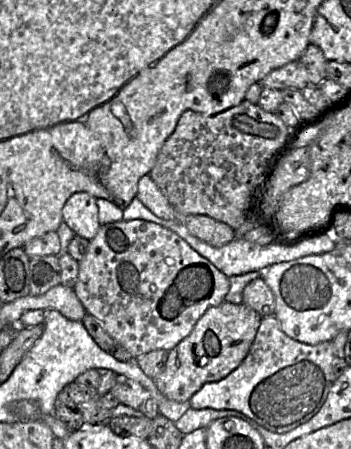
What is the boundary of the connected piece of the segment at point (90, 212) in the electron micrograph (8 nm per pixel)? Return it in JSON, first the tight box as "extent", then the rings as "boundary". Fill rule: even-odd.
{"extent":[62,192,100,241],"boundary":[[[76,192],[66,201],[62,209],[63,222],[77,236],[89,241],[97,234],[100,223],[96,198],[87,192]]]}

